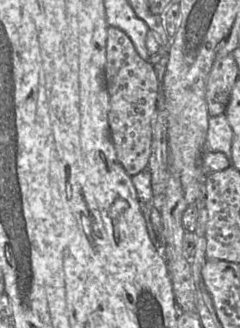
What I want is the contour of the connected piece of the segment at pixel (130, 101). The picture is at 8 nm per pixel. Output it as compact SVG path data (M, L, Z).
M110 25L107 29L104 75L109 96L110 137L117 160L132 177L148 166L158 116L159 81L152 64L138 55L130 38L119 28Z

